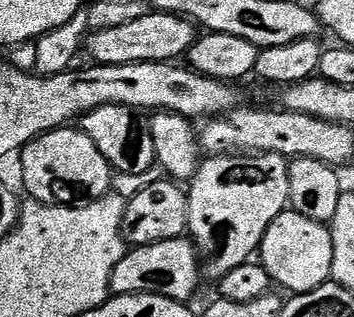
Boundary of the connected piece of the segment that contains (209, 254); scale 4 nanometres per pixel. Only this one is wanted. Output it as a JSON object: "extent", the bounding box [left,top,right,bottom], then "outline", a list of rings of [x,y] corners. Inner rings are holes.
{"extent":[187,154,290,284],"outline":[[[217,154],[201,161],[196,174],[187,187],[188,195],[188,229],[202,267],[202,274],[212,284],[218,284],[226,272],[238,268],[238,264],[246,264],[259,251],[262,240],[266,236],[266,228],[270,228],[273,220],[283,210],[289,209],[290,180],[288,179],[289,159],[281,154]]]}

